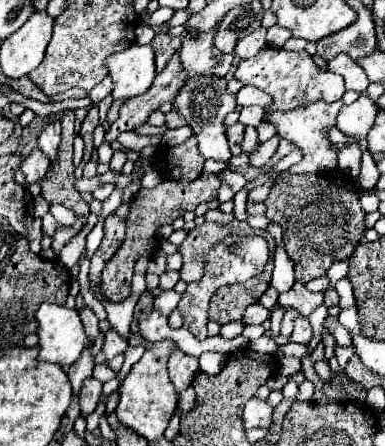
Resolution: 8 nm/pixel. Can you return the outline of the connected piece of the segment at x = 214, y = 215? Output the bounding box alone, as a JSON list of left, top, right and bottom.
[204,209,234,225]

